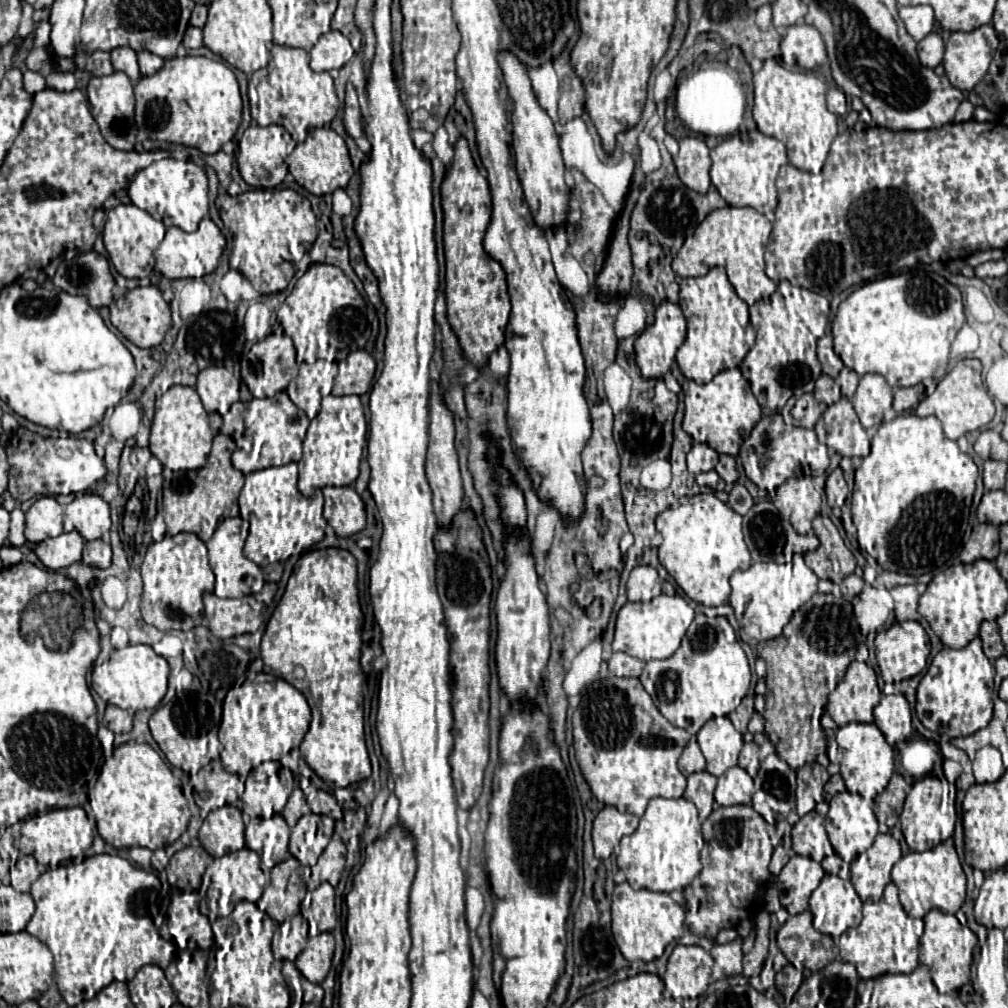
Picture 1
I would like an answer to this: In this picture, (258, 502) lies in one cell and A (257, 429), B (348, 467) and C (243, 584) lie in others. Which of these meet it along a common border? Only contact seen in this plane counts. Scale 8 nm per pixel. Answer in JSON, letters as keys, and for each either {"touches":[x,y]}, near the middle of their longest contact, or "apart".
{"A":{"touches":[270,467]},"B":{"touches":[297,486]},"C":{"touches":[245,543]}}

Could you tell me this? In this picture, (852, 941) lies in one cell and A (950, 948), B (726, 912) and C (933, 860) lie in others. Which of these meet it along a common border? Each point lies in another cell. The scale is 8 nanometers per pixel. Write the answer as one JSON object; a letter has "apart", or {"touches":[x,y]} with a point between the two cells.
{"A":{"touches":[919,940]},"B":"apart","C":{"touches":[901,903]}}

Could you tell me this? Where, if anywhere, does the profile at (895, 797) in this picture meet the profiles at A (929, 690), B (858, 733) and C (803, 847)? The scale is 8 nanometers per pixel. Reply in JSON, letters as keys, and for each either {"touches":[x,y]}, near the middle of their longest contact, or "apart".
{"A":"apart","B":{"touches":[885,786]},"C":"apart"}

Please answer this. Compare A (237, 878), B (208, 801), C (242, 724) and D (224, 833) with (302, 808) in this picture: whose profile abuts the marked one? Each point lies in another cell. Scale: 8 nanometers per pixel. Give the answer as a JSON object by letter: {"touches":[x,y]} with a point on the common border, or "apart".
{"A":"apart","B":"apart","C":"apart","D":"apart"}

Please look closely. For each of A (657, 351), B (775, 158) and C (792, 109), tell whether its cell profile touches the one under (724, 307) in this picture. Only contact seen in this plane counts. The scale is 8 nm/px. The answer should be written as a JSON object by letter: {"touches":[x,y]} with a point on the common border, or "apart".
{"A":{"touches":[685,334]},"B":"apart","C":"apart"}

